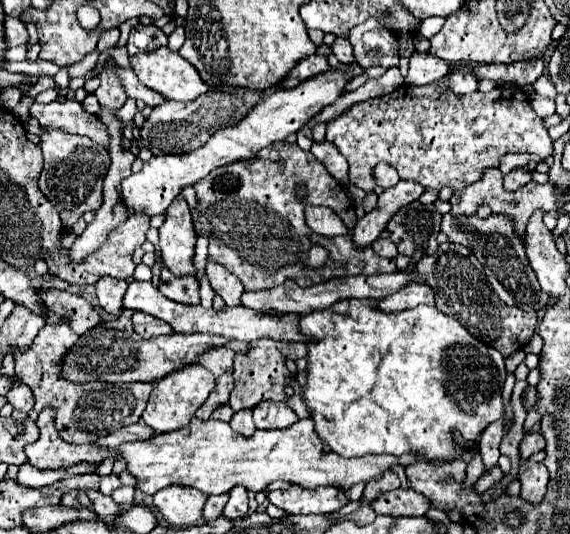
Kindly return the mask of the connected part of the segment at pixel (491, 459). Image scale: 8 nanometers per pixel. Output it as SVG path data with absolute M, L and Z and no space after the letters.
M502 417L498 423L492 423L492 425L480 435L478 453L480 453L480 457L482 457L484 471L490 471L490 469L496 467L498 457L500 457L498 445L500 445L500 441L502 441L502 437L506 435L508 429L510 429L510 425L506 425L506 419Z

